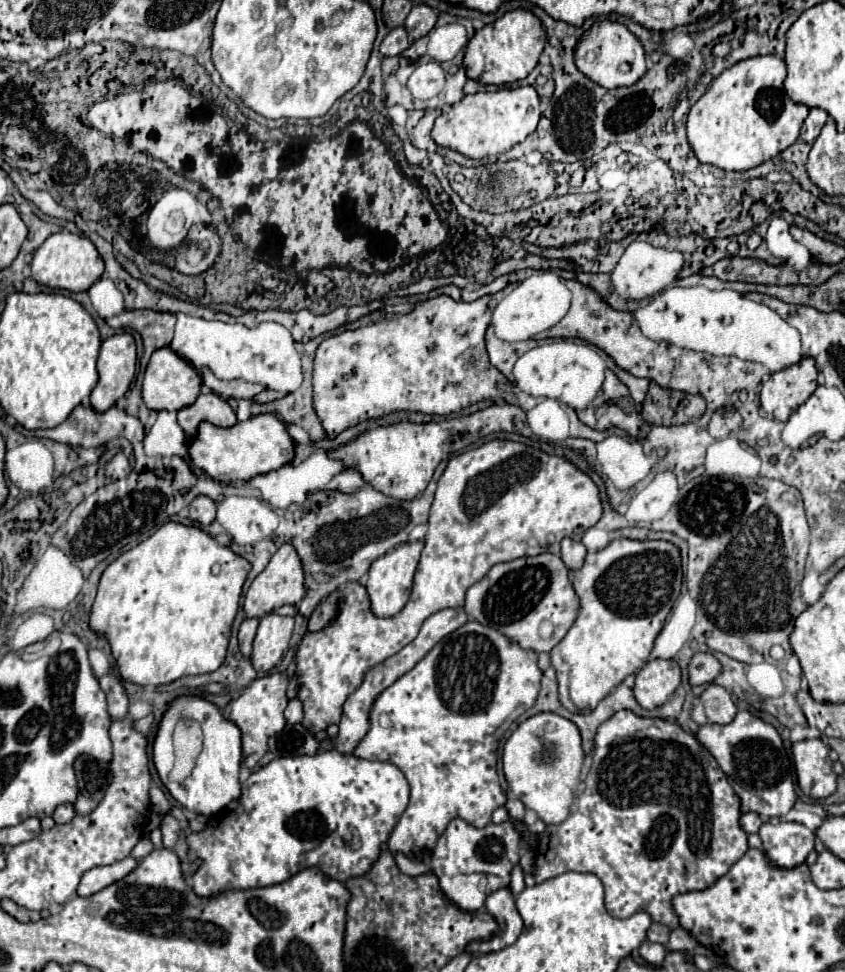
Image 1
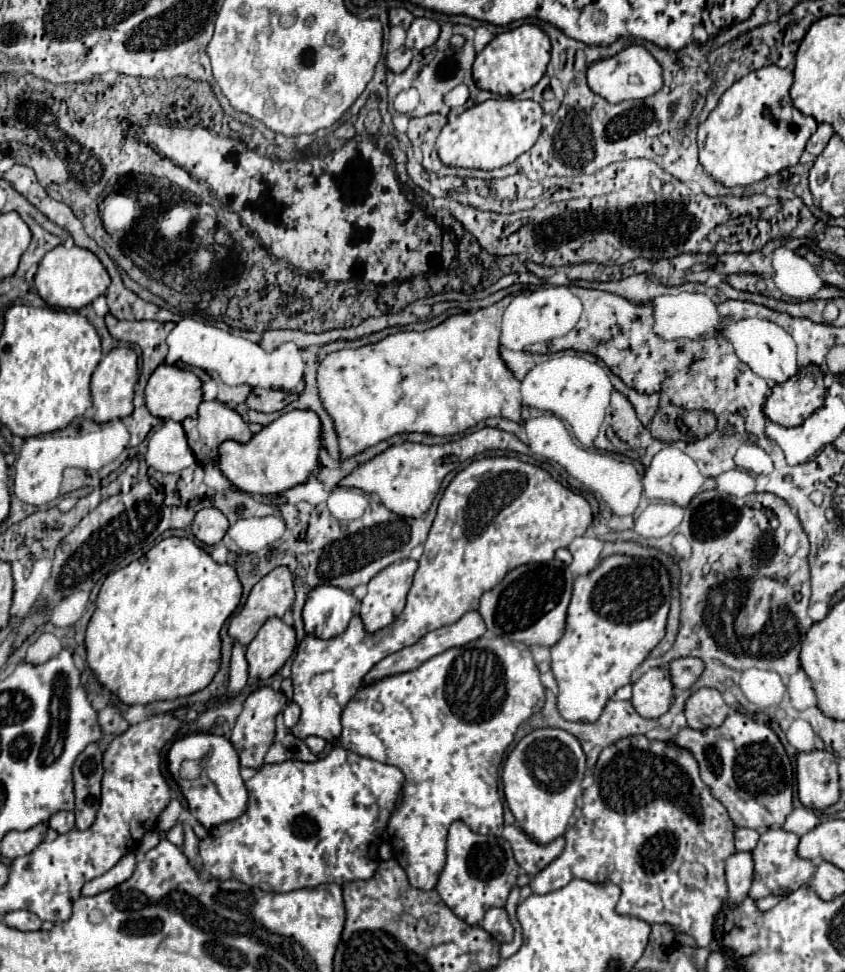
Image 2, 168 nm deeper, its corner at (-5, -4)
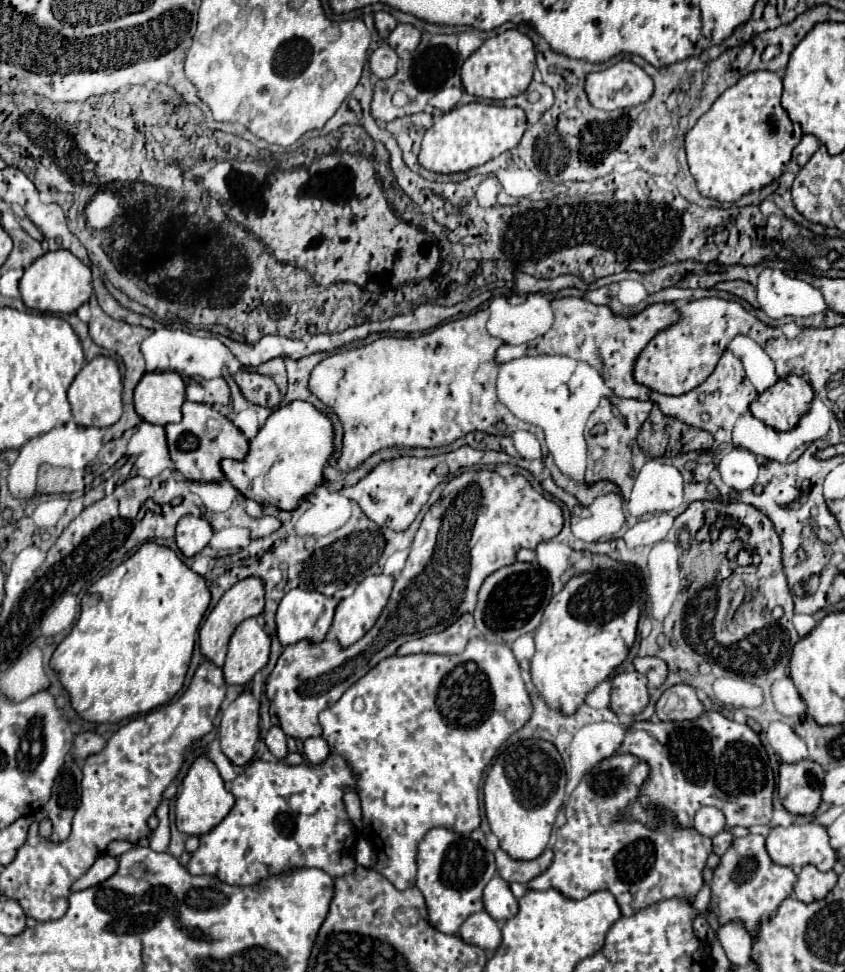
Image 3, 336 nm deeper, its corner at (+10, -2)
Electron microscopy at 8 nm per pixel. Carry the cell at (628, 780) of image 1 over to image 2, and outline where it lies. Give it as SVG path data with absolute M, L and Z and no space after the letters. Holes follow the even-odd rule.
M647 735L623 737L603 749L595 763L595 783L583 793L581 817L565 833L565 849L529 883L533 893L549 893L565 887L571 879L613 881L621 887L619 915L637 917L649 925L665 923L675 933L691 935L699 947L713 941L713 921L727 899L725 861L735 849L735 823L725 805L713 797L699 777L699 763L689 749L673 741L655 741Z

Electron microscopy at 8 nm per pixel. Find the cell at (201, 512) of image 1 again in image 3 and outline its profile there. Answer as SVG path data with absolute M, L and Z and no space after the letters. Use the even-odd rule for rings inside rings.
M186 515L178 521L176 527L176 545L184 557L194 557L200 553L212 537L212 527L206 519Z

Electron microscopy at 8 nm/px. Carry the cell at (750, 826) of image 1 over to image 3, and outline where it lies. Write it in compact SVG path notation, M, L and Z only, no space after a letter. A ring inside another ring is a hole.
M722 831L722 833L714 835L714 837L712 837L712 849L714 849L714 853L716 853L716 855L724 855L724 851L730 847L732 839L734 839L734 837L732 837L728 831Z

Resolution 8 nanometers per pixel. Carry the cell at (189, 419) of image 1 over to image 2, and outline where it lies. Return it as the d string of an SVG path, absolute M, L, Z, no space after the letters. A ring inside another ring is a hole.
M203 401L197 417L187 417L183 421L183 429L189 439L189 447L199 461L215 461L217 447L225 439L239 443L247 443L251 439L251 431L241 415L221 401Z

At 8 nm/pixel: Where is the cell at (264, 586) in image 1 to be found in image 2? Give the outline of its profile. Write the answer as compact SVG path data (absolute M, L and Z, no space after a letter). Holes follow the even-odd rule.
M275 567L271 573L267 573L249 593L249 599L243 607L243 611L239 615L235 615L229 623L229 633L235 641L249 645L253 641L253 637L257 635L257 631L261 629L261 625L269 619L269 617L283 617L285 611L289 611L293 607L295 601L295 589L293 589L293 577L291 571L287 567Z

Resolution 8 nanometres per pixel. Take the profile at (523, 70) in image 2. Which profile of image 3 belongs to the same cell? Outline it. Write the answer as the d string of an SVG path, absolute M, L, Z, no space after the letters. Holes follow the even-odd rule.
M508 29L496 37L486 39L482 47L466 59L466 63L462 65L462 83L466 93L474 97L504 101L522 95L528 89L534 67L536 67L536 57L530 37L520 33L518 29Z

